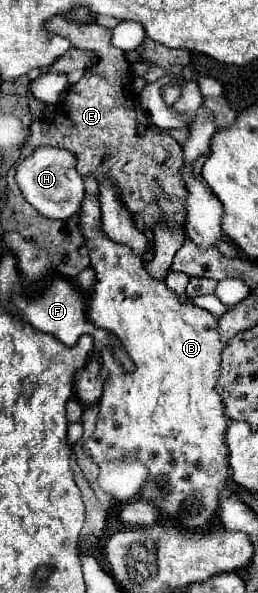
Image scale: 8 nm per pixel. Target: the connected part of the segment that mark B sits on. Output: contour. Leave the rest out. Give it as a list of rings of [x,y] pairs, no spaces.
[[[86,195],[82,201],[80,229],[86,239],[90,267],[96,271],[96,283],[88,299],[88,317],[96,327],[112,333],[134,363],[134,371],[126,371],[110,347],[102,349],[100,357],[108,377],[104,381],[96,431],[92,439],[84,443],[86,454],[94,457],[98,465],[117,458],[142,461],[148,467],[150,477],[138,499],[154,503],[162,511],[162,517],[174,519],[182,529],[202,529],[212,521],[218,509],[220,491],[226,487],[228,479],[228,447],[224,437],[228,417],[224,415],[222,397],[216,391],[222,353],[216,317],[210,311],[194,305],[190,299],[182,303],[182,299],[168,289],[164,281],[158,281],[146,273],[146,263],[142,257],[130,253],[126,245],[110,241],[110,237],[102,233],[100,205],[98,197],[94,195]]]

